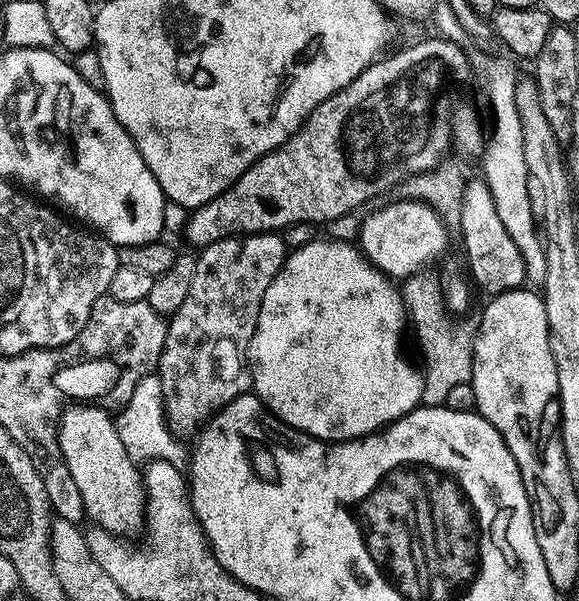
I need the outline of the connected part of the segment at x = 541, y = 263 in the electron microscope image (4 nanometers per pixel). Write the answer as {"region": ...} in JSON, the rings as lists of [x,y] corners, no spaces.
{"region":[[[496,59],[486,60],[481,65],[480,71],[488,78],[488,103],[492,106],[492,135],[490,131],[490,142],[482,154],[482,162],[484,161],[482,178],[488,184],[490,197],[494,197],[494,209],[498,209],[498,218],[502,220],[502,226],[506,229],[506,233],[510,233],[510,241],[518,245],[518,253],[522,253],[525,280],[533,288],[540,289],[546,281],[546,253],[536,218],[530,209],[528,170],[522,149],[522,123],[518,121],[512,96],[517,76],[511,75],[507,65],[499,63]]]}

